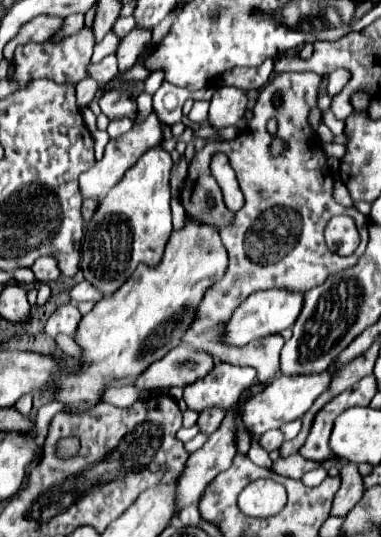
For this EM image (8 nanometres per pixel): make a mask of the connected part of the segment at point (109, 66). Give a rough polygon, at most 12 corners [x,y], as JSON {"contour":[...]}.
{"contour":[[107,55],[87,65],[87,75],[99,85],[109,83],[117,71],[117,57]]}

